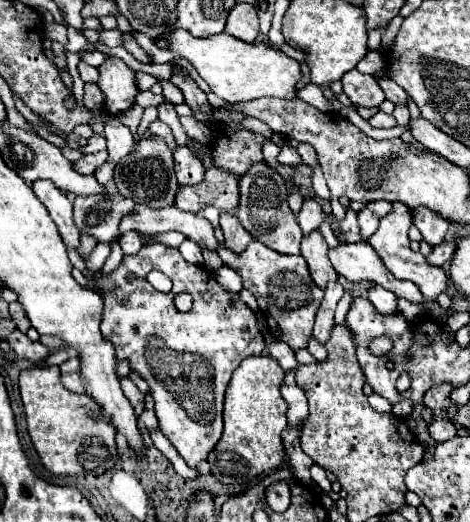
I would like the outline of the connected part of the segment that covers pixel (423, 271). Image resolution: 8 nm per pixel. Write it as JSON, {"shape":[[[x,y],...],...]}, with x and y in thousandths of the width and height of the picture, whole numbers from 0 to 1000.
{"shape":[[[836,387],[836,395],[840,395],[836,406],[823,410],[823,414],[811,421],[806,441],[802,441],[781,464],[794,471],[794,479],[802,483],[802,490],[806,490],[811,502],[819,506],[819,513],[823,513],[840,533],[849,533],[849,536],[879,536],[879,540],[896,552],[904,575],[926,575],[926,571],[930,571],[938,559],[947,559],[947,552],[951,552],[951,525],[947,525],[943,513],[913,510],[913,506],[904,502],[904,490],[883,487],[883,483],[870,475],[870,456],[866,456],[866,441],[870,441],[870,433],[874,433],[870,398],[866,398],[862,391],[853,391],[853,387]]]}

